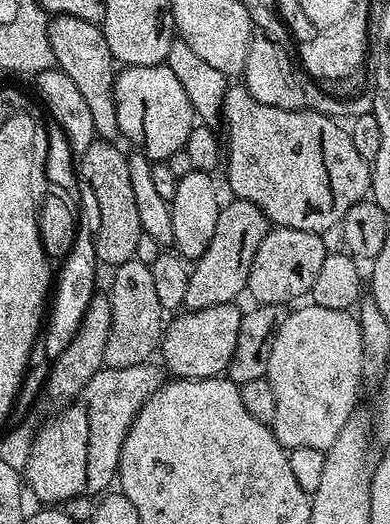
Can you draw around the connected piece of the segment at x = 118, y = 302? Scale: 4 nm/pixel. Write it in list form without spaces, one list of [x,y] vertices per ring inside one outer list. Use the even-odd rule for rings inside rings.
[[[135,258],[115,265],[112,289],[107,293],[112,307],[110,339],[106,341],[105,368],[147,364],[157,355],[166,327],[166,309],[158,302],[151,267]]]

